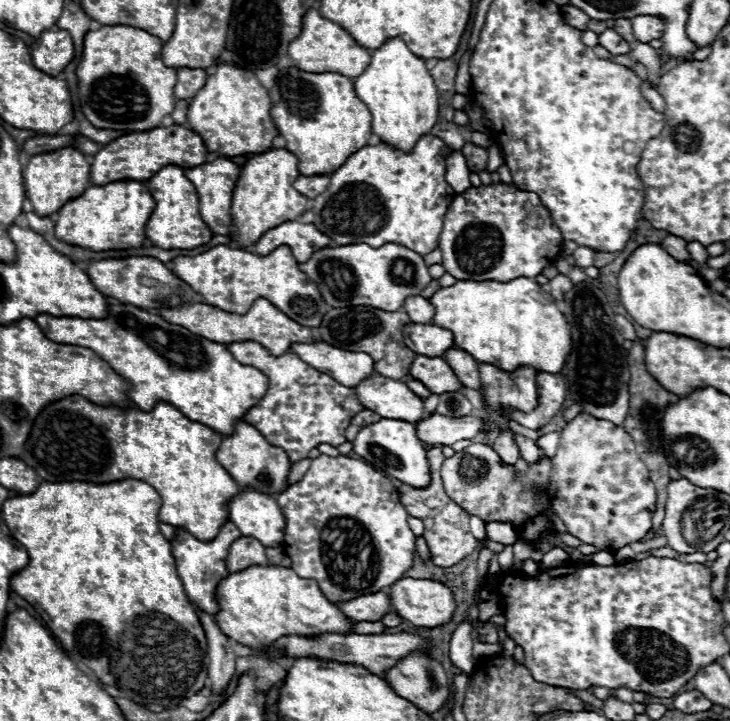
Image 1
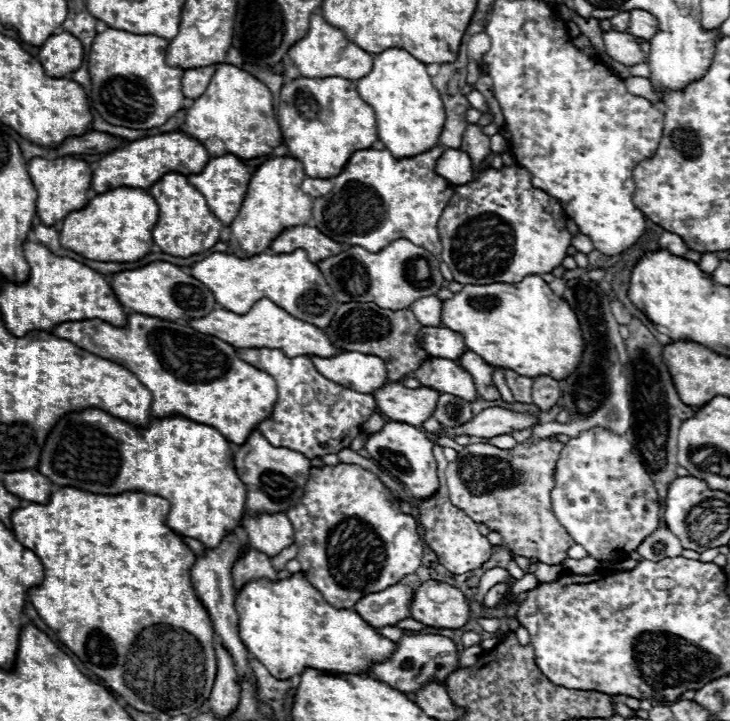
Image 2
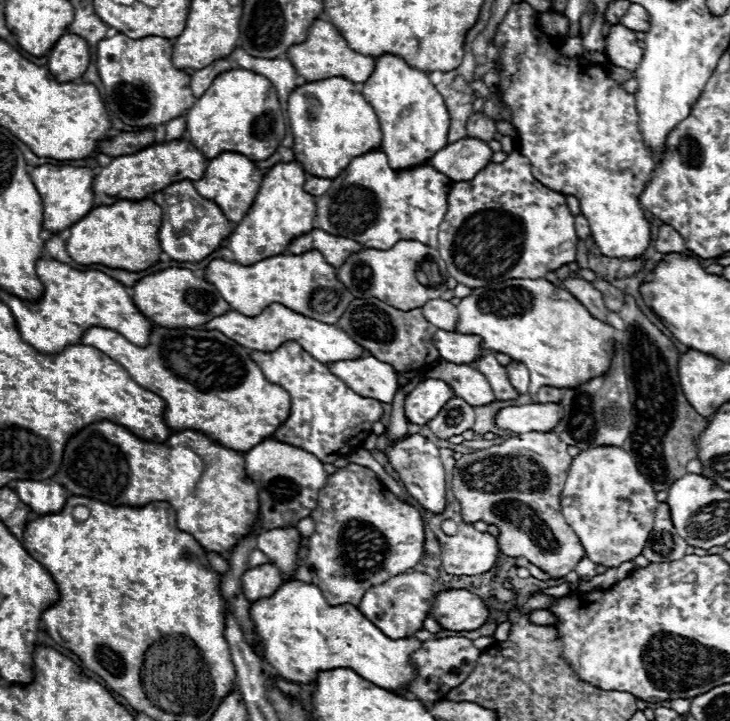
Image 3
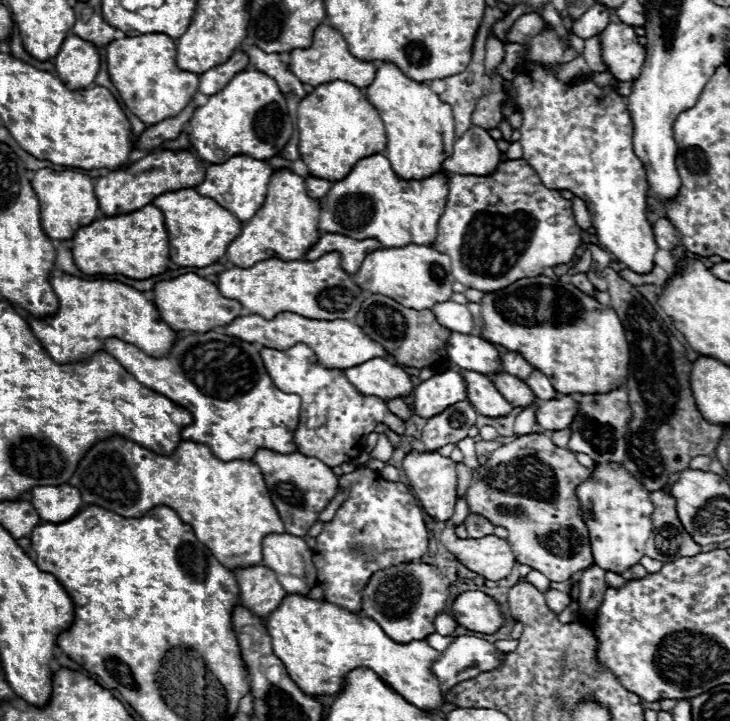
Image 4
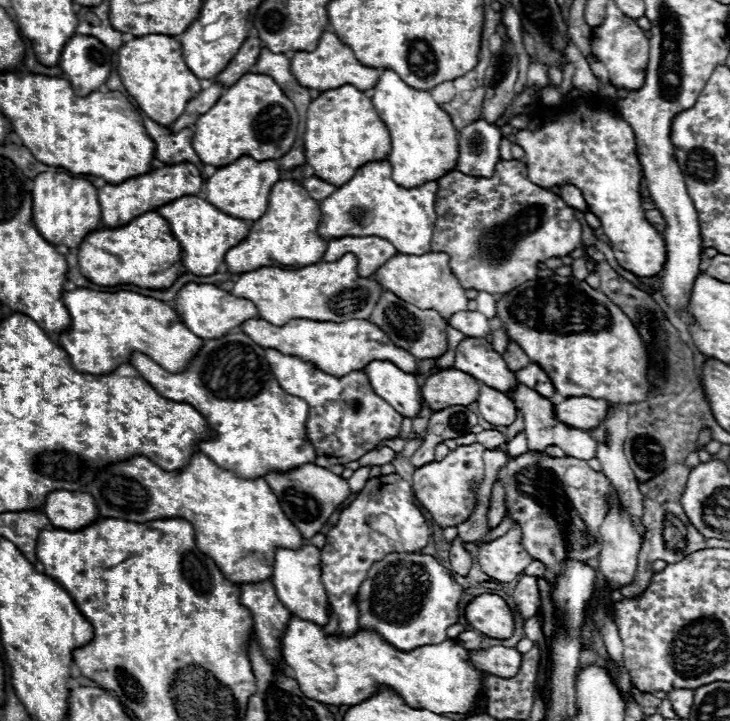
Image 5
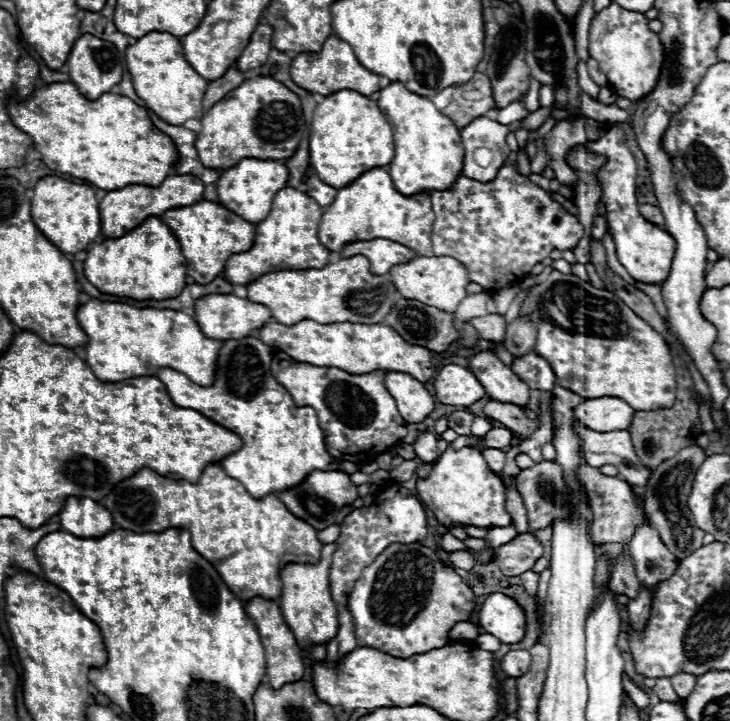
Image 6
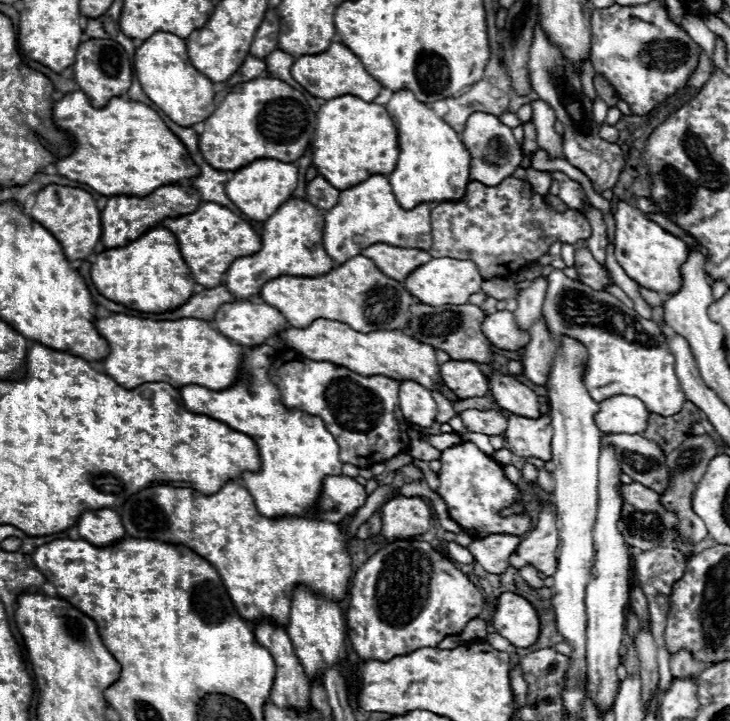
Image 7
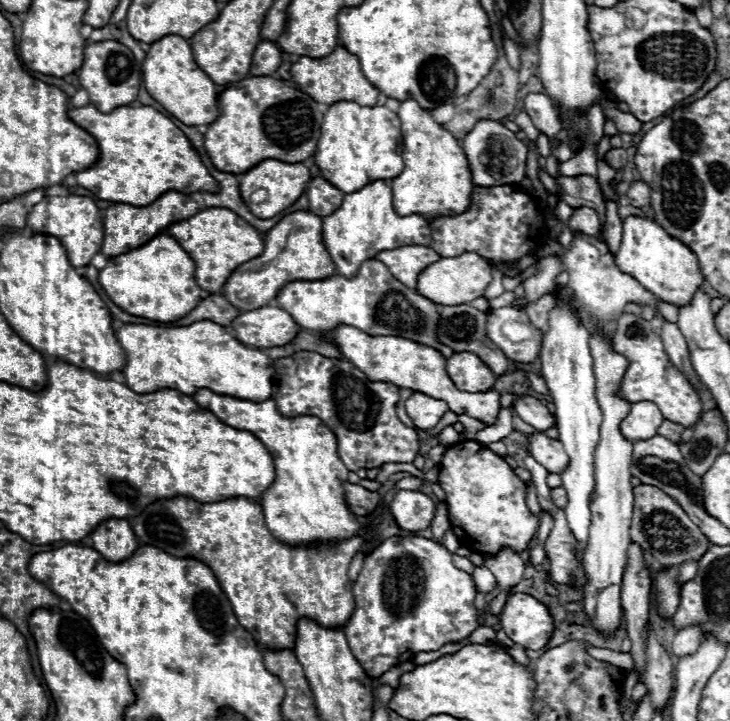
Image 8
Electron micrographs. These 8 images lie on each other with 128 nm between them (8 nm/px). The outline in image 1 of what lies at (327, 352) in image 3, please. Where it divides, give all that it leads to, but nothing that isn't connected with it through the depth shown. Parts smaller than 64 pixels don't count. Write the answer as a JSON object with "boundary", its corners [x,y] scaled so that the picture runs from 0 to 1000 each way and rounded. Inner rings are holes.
{"boundary":[[[353,413],[348,416],[345,427],[334,436],[315,436],[307,433],[296,424],[285,424],[285,422],[252,422],[247,427],[219,427],[216,436],[244,452],[252,452],[258,458],[263,458],[266,463],[274,463],[290,474],[301,474],[301,477],[312,477],[312,474],[356,474],[362,483],[373,485],[373,491],[389,491],[397,485],[400,477],[405,474],[433,474],[427,455],[422,452],[411,452],[408,447],[397,444],[389,433],[384,433],[373,419],[367,419],[364,413]]]}

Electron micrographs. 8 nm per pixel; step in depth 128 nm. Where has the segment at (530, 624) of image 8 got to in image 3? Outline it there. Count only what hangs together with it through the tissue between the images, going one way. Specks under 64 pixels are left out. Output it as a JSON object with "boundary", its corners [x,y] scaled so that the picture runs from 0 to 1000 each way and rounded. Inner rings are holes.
{"boundary":[[[641,818],[603,821],[589,840],[595,854],[611,874],[652,874],[666,865],[671,852],[668,838]]]}

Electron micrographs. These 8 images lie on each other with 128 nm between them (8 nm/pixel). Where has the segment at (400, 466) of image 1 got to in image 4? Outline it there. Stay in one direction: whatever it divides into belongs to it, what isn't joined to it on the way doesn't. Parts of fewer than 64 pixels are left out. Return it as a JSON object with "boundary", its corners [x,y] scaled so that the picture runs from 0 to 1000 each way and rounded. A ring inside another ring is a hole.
{"boundary":[[[564,627],[553,635],[551,649],[553,657],[562,669],[562,677],[567,682],[567,688],[575,693],[578,705],[597,721],[611,724],[619,718],[622,713],[622,699],[627,691],[627,655],[625,655],[627,641],[622,641],[619,635],[608,635],[600,627]]]}

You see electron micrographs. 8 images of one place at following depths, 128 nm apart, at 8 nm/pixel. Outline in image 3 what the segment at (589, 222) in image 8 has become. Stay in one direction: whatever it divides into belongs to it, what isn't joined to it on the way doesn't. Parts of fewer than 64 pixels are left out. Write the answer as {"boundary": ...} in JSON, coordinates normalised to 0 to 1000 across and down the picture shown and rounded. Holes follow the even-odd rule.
{"boundary":[[[701,211],[685,227],[668,227],[652,247],[622,252],[614,266],[614,294],[600,319],[600,347],[614,369],[614,380],[644,399],[685,394],[696,386],[742,386],[773,366],[789,361],[792,327],[786,300],[775,286],[775,272],[759,266],[729,244],[726,225]]]}

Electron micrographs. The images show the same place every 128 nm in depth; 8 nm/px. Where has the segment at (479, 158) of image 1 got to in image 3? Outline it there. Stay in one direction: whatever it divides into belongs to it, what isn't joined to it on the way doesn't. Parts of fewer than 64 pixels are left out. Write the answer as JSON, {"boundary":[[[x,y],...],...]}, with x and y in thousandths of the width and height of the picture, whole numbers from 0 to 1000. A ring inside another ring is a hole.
{"boundary":[[[649,155],[641,164],[638,180],[641,180],[641,189],[663,194],[663,197],[671,197],[677,191],[677,186],[679,186],[679,166],[666,161],[663,155]]]}

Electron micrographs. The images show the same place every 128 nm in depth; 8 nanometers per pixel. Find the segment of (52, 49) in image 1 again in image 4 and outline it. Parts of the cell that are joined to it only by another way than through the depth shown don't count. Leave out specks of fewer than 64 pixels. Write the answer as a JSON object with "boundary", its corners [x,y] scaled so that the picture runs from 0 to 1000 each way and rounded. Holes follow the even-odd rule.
{"boundary":[[[93,50],[74,80],[74,92],[79,108],[96,125],[110,125],[129,114],[137,97],[137,75],[126,58],[110,50]]]}

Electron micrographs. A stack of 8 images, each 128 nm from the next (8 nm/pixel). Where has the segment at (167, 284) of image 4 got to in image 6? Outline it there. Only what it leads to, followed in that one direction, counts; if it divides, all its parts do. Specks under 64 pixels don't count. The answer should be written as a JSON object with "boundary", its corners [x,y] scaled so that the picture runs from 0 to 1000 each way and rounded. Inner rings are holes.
{"boundary":[[[288,408],[279,411],[268,419],[268,447],[274,449],[277,460],[285,469],[293,472],[323,472],[323,469],[340,469],[345,466],[351,458],[356,458],[362,449],[373,447],[373,436],[364,424],[326,413],[321,408]]]}

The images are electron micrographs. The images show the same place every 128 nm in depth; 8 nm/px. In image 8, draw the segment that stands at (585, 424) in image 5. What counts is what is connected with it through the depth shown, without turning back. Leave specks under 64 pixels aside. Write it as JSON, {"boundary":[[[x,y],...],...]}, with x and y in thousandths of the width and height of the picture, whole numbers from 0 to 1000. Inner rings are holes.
{"boundary":[[[868,558],[863,574],[849,588],[849,596],[866,613],[871,613],[877,607],[896,607],[901,602],[907,583],[910,583],[910,577],[899,560]]]}

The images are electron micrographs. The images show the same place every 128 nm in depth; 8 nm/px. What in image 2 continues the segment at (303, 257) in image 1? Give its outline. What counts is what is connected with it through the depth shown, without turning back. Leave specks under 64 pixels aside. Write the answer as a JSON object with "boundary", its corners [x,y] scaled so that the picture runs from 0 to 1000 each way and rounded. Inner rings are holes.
{"boundary":[[[403,313],[389,319],[370,341],[370,347],[375,350],[400,350],[405,344],[419,347],[427,363],[438,363],[438,358],[452,358],[455,352],[466,352],[466,347],[471,347],[471,338],[452,333],[436,316]]]}

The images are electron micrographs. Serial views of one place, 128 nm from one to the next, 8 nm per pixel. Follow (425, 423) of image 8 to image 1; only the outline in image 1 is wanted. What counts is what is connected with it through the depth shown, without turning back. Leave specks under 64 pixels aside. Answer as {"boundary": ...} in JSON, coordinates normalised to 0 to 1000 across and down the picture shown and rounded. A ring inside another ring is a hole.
{"boundary":[[[447,474],[403,477],[400,488],[411,491],[422,508],[433,508],[433,513],[444,513],[444,519],[455,519],[455,524],[460,524],[460,530],[471,530],[471,535],[485,538],[512,519],[512,499],[501,488],[466,485]]]}

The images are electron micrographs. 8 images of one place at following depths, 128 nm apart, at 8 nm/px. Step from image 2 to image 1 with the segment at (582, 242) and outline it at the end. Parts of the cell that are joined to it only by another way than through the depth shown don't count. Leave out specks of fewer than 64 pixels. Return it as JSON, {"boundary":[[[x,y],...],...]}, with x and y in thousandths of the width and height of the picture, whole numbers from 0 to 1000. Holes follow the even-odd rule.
{"boundary":[[[792,341],[789,347],[786,347],[786,361],[789,361],[789,369],[795,369],[795,372],[805,372],[805,369],[811,369],[811,361],[814,361],[814,347],[811,344],[805,344],[805,341]]]}

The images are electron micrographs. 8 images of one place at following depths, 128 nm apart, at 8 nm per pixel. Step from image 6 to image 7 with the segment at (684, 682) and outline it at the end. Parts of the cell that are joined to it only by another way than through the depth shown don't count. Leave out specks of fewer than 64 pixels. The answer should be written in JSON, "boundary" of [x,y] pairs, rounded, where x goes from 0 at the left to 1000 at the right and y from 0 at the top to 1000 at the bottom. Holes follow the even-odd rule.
{"boundary":[[[932,902],[926,907],[918,910],[918,932],[923,940],[934,940],[934,938],[953,938],[959,935],[964,926],[964,921],[959,921],[945,902]]]}

